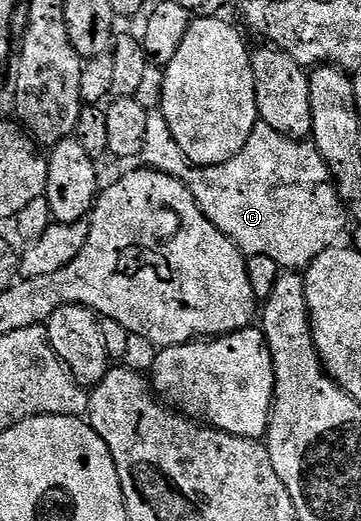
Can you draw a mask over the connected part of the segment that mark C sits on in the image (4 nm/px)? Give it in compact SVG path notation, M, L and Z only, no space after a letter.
M150 117L147 118L142 137L140 159L146 162L143 164L147 168L163 171L173 179L179 179L192 193L206 220L217 231L224 233L224 237L231 239L243 256L259 255L268 257L282 269L302 269L331 246L334 235L340 231L338 222L342 219L342 211L344 215L344 207L338 204L338 197L330 185L329 172L313 142L301 143L300 140L276 133L276 129L259 121L251 129L244 147L230 159L210 167L197 167L191 166L189 160L180 153L166 122L160 117Z

